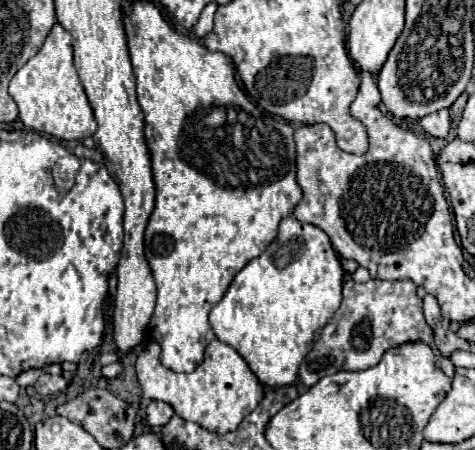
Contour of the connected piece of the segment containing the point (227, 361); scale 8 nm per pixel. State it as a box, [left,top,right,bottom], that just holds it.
[136,340,264,434]

